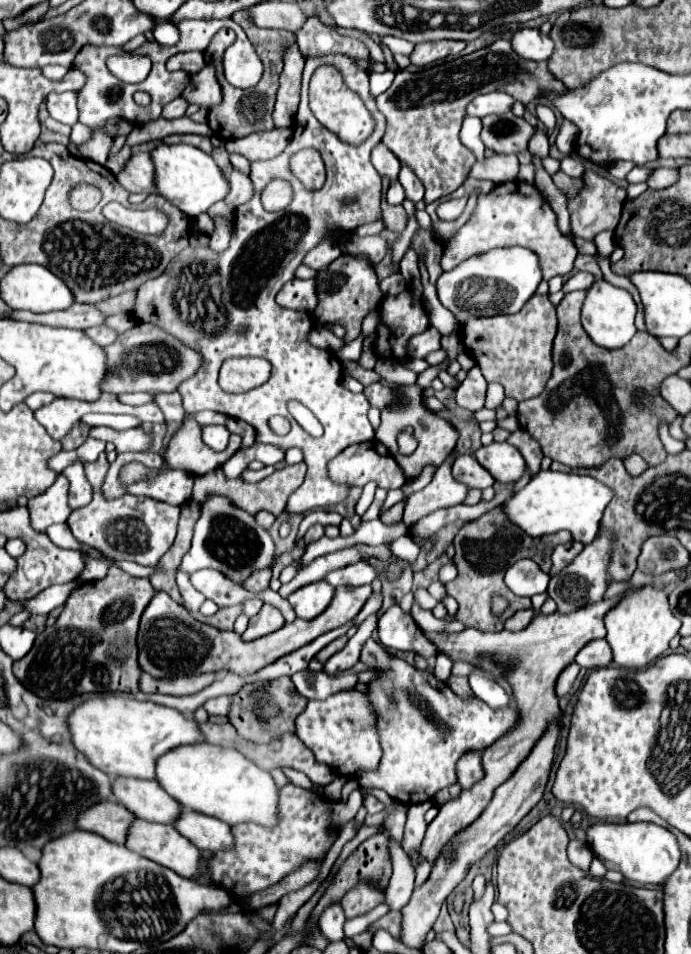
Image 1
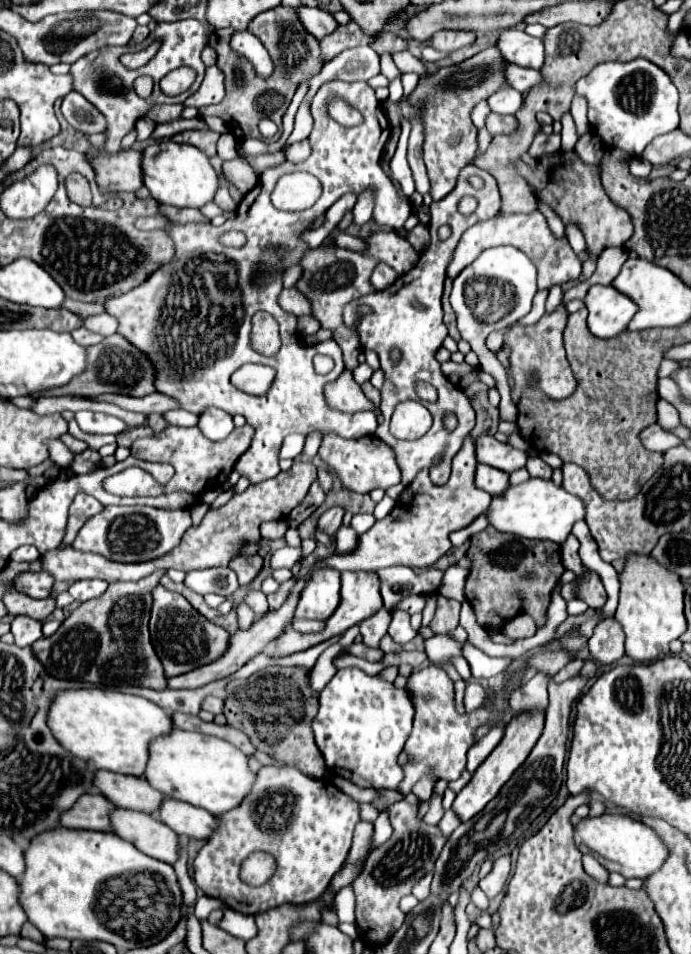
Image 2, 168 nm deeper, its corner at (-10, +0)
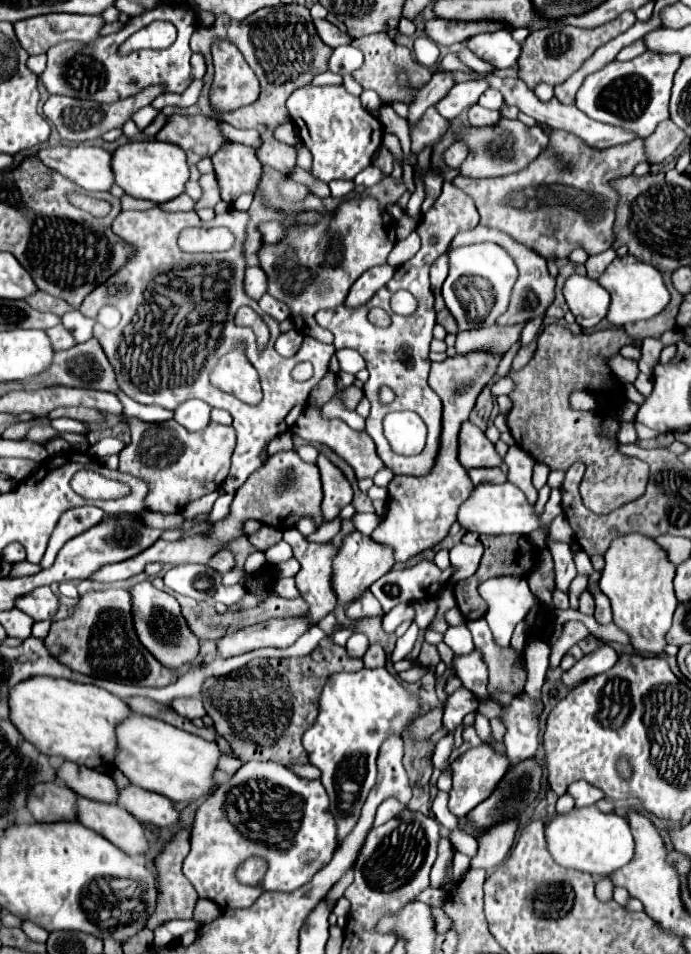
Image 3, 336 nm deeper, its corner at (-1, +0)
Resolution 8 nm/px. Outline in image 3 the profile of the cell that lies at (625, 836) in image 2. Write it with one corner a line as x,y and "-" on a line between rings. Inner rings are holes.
595,805
575,807
567,815
557,815
547,823
547,847
553,859
563,867
591,873
595,877
611,875
613,871
625,867
635,853
635,843
627,819
615,813
601,813

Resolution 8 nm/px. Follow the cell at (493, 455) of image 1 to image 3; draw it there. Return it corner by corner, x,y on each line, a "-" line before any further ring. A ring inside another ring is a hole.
467,421
459,431
459,461
465,469
501,467
503,457
495,451
495,445
485,433

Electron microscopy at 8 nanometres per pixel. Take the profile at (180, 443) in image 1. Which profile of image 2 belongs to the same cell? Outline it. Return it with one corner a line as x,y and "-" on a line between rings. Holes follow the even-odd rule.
249,424
236,427
226,439
222,441
210,441
202,435
198,427
166,427
160,433
154,433
152,437
136,439
130,447
132,457
142,459
142,461
154,461
154,463
170,463
176,473
172,481
166,485
166,493
172,491
184,491
200,497
204,491
210,489
220,489
216,485
224,485
228,475
234,469
234,463
238,457
250,447
254,428

